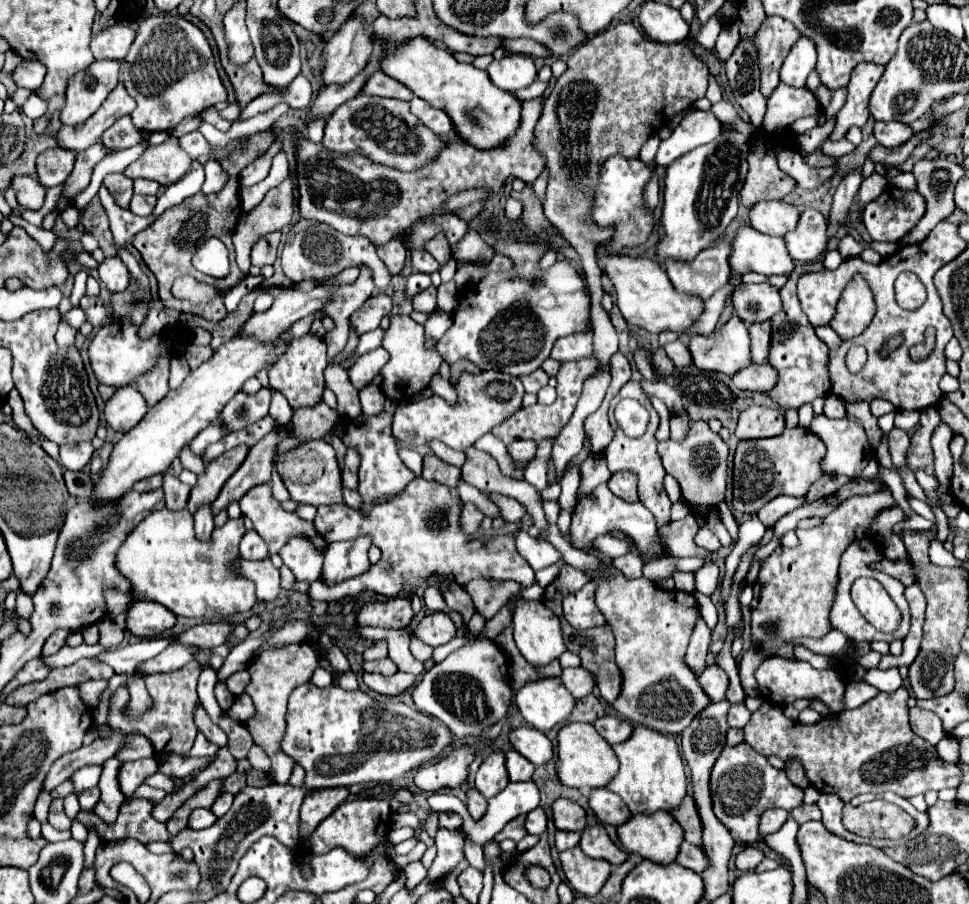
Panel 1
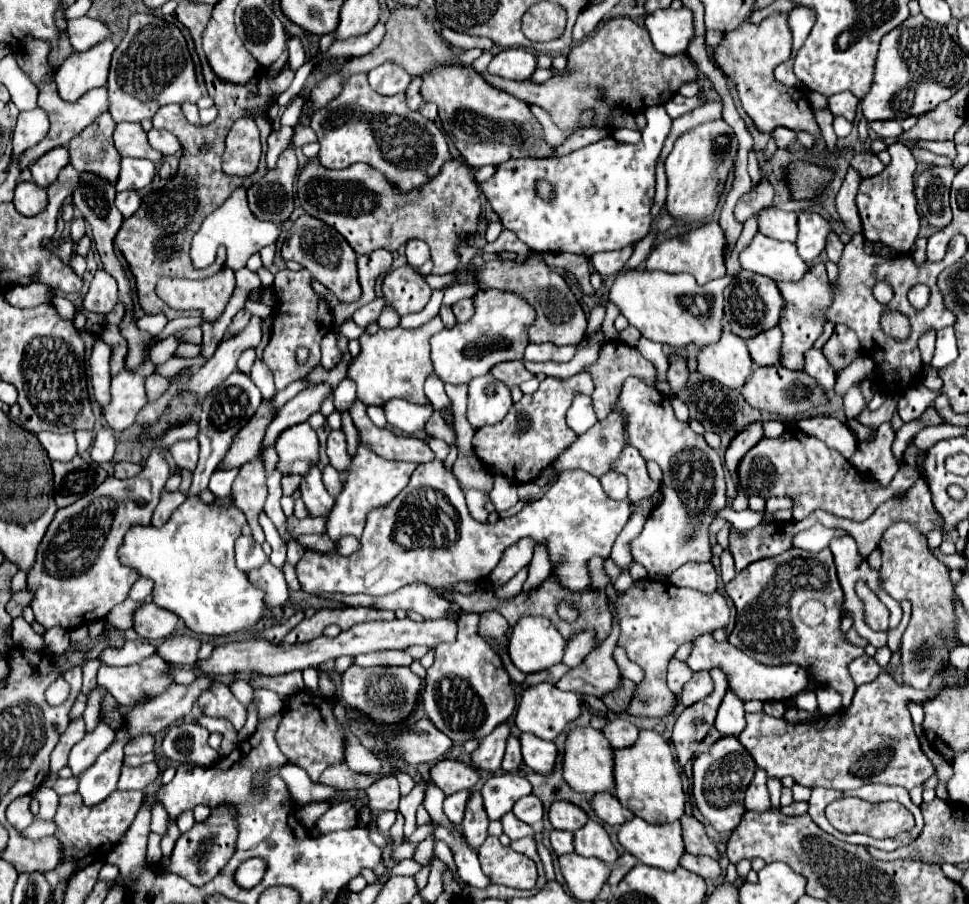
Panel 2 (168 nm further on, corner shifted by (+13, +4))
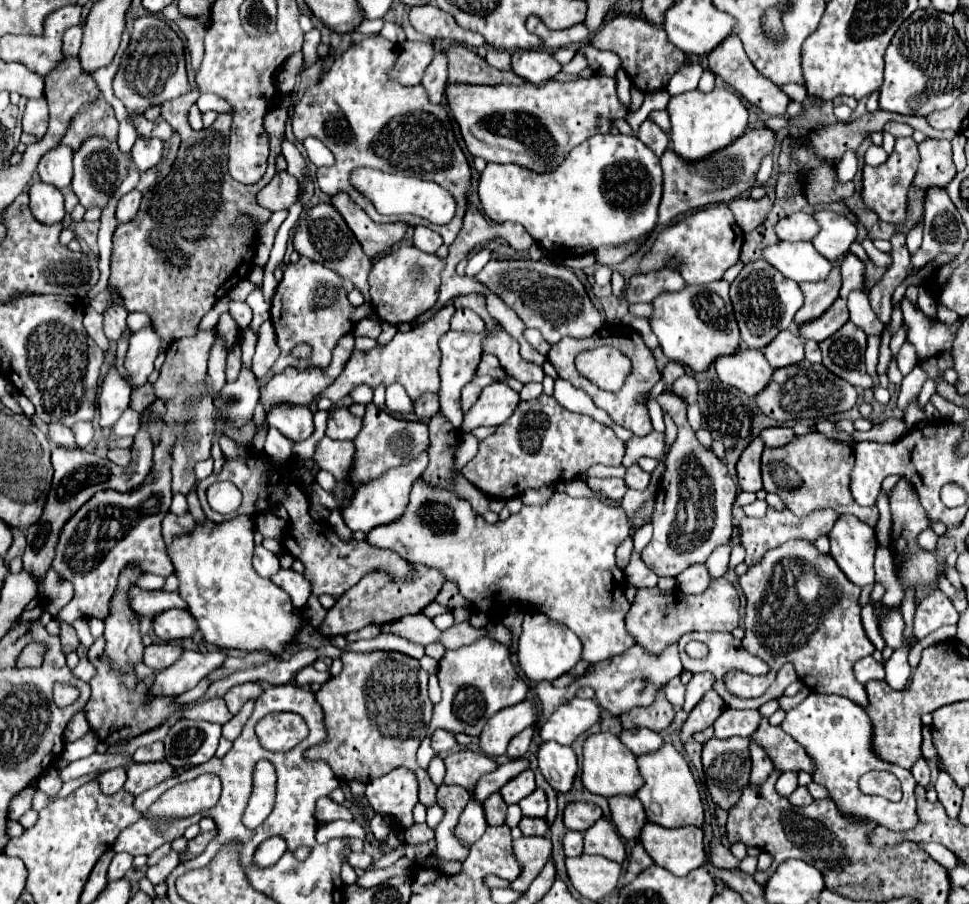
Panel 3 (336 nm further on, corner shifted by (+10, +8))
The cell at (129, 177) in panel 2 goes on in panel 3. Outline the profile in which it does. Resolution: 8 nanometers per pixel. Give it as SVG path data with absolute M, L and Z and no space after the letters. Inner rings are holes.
M138 137L134 147L132 147L132 159L134 165L140 171L146 171L150 167L156 167L158 161L162 159L164 153L164 141L160 139L146 139L146 137Z

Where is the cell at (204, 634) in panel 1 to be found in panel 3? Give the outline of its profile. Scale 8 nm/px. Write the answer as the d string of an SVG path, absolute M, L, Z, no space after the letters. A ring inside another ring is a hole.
M152 643L150 647L144 649L144 657L142 663L150 669L164 669L170 667L178 657L182 655L182 647L172 645L172 643Z

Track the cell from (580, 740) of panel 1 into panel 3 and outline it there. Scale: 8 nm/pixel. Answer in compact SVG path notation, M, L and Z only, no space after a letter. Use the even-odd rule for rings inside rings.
M596 733L590 735L584 743L584 765L582 765L582 781L590 793L602 797L614 795L634 795L642 787L642 775L638 771L636 755L612 733Z

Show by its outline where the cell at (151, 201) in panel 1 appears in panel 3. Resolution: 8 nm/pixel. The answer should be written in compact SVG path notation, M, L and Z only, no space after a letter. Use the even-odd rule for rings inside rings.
M132 189L130 193L126 193L118 201L118 207L116 207L116 219L118 219L118 223L128 223L128 221L132 221L136 217L138 207L140 207L140 199L142 199L142 193Z

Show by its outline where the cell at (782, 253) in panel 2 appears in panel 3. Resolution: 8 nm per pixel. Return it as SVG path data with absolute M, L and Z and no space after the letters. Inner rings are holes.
M782 241L778 245L772 245L772 249L766 249L764 259L774 265L784 277L802 283L802 281L822 281L832 271L832 263L822 257L814 245L800 241L800 243L788 243Z

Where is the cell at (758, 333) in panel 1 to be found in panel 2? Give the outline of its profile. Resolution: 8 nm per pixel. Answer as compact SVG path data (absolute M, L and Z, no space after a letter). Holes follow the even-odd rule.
M771 327L771 329L761 331L759 335L747 339L747 349L749 349L755 365L777 365L779 363L779 357L777 357L779 341L781 341L779 327Z

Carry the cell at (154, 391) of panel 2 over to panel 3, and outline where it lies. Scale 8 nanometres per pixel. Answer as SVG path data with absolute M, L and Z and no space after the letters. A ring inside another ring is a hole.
M144 383L142 387L138 387L138 389L132 391L130 407L132 407L134 411L142 413L148 405L154 403L154 399L156 399L156 397L154 397L154 389L152 389L152 385L150 385L150 383Z

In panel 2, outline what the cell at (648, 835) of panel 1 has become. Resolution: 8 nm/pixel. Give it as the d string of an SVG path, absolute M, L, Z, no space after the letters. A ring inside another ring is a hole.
M633 817L619 825L617 839L623 849L641 863L667 871L679 867L679 857L685 851L679 821L657 825Z

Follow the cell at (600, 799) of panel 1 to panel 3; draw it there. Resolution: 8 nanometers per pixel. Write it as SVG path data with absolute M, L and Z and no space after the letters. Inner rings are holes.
M630 795L612 797L610 811L618 833L626 841L640 839L640 831L648 823L648 817L646 817L646 811L642 809L642 803L636 797L630 797Z

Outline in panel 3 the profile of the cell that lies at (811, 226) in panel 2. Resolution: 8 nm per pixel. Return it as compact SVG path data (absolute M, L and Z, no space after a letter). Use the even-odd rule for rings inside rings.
M818 211L814 219L822 227L818 237L814 237L812 241L818 253L822 253L830 261L842 259L858 237L856 223L852 223L848 217L838 215L834 211Z

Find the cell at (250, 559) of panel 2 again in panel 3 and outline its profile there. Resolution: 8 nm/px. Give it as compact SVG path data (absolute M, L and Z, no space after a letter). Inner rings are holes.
M262 545L256 547L252 563L254 563L254 569L256 569L256 573L258 573L260 577L268 577L268 579L270 579L272 575L276 575L276 573L280 571L278 557L276 557L274 553L270 553L268 549L264 549Z

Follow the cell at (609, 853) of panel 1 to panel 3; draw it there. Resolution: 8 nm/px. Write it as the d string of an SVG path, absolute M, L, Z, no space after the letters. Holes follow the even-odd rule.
M600 819L584 833L584 853L602 855L616 863L624 863L626 859L624 843L608 819Z

